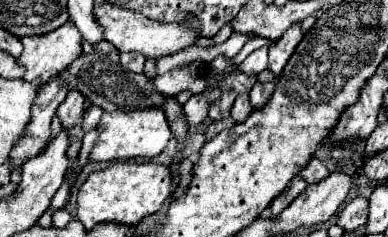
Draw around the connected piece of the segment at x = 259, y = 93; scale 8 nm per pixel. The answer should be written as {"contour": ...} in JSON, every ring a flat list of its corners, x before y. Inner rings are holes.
{"contour":[[269,81,269,83,255,83,253,85,253,89,249,91,249,99,251,99,251,105,257,109,257,107,263,107,265,103,267,103,267,99,269,99,269,95,273,93,273,87,275,87,275,83,273,81]]}

